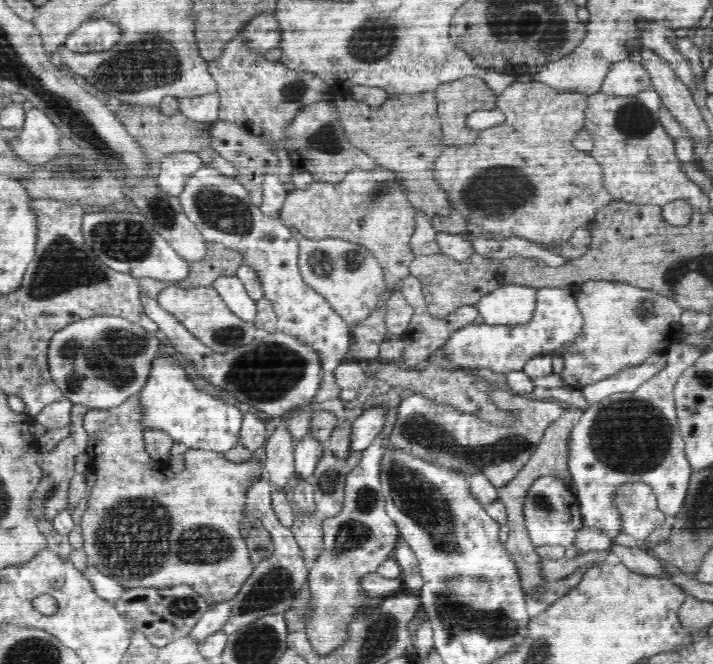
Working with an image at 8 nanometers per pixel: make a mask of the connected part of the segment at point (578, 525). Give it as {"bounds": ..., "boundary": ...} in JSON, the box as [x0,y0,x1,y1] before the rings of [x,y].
{"bounds":[523,476,584,546],"boundary":[[[542,476],[537,478],[531,486],[524,502],[523,512],[527,532],[534,546],[564,546],[574,544],[578,532],[584,527],[582,512],[579,510],[576,492],[571,490],[563,480],[557,476]]]}

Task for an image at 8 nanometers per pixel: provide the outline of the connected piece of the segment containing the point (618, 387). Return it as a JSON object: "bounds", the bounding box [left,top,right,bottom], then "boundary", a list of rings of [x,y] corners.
{"bounds":[582,354,667,402],"boundary":[[[654,354],[646,358],[641,365],[633,366],[632,369],[624,369],[613,377],[605,378],[594,385],[582,388],[586,400],[596,402],[617,392],[632,392],[648,382],[667,363],[666,354]]]}

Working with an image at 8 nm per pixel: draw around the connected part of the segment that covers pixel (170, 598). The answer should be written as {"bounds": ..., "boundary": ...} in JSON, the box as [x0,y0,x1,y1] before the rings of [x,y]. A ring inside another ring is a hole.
{"bounds":[114,584,210,647],"boundary":[[[181,584],[165,589],[130,587],[114,605],[132,631],[140,631],[153,646],[164,647],[178,638],[189,636],[210,604],[192,585]]]}

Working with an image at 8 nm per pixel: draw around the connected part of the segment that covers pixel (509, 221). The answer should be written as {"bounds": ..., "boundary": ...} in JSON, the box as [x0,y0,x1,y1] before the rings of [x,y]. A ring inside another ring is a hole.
{"bounds":[434,81,614,247],"boundary":[[[515,81],[500,96],[497,96],[497,110],[504,113],[506,122],[502,122],[500,126],[493,126],[492,128],[482,130],[477,141],[472,145],[445,146],[443,148],[442,155],[435,163],[434,177],[436,177],[438,185],[440,185],[440,189],[444,189],[448,203],[452,201],[452,206],[456,207],[458,213],[465,219],[468,219],[470,231],[490,237],[498,237],[499,239],[518,236],[542,243],[545,246],[555,247],[560,243],[568,242],[568,239],[577,228],[594,220],[598,210],[614,199],[603,187],[603,173],[599,169],[598,162],[595,162],[595,159],[590,154],[574,150],[571,144],[572,137],[579,130],[585,128],[585,108],[588,102],[589,96],[578,91],[558,91],[539,81],[531,81],[527,84]]]}

